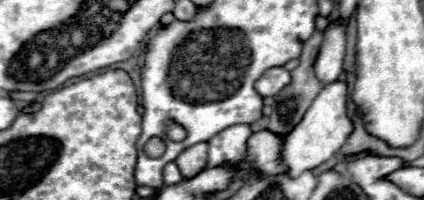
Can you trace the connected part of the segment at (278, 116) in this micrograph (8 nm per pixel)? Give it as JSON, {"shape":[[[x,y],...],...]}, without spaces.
{"shape":[[[315,29],[315,33],[309,37],[309,41],[305,41],[303,45],[303,53],[299,57],[299,67],[291,71],[291,83],[287,87],[283,87],[273,99],[273,113],[269,117],[269,129],[277,135],[285,135],[289,133],[289,129],[293,129],[293,125],[297,125],[297,121],[301,121],[303,113],[309,109],[309,105],[313,103],[313,99],[319,95],[319,91],[325,87],[323,81],[317,79],[315,71],[313,71],[313,65],[315,65],[315,59],[317,59],[317,53],[319,53],[319,47],[321,47],[321,39],[323,39],[323,33],[319,29]]]}

